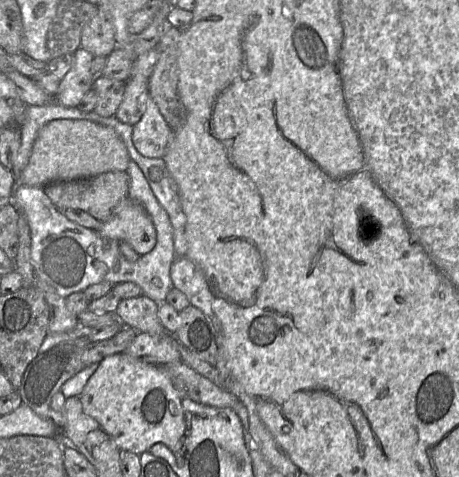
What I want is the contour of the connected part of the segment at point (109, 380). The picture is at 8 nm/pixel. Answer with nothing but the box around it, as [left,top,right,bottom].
[79,352,185,455]

